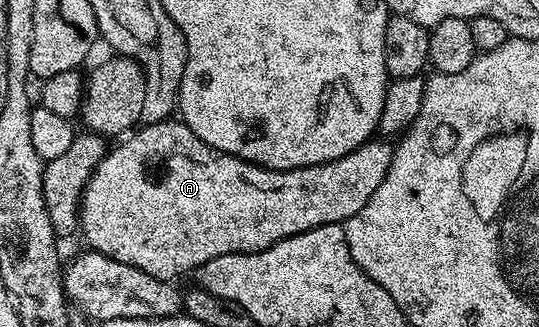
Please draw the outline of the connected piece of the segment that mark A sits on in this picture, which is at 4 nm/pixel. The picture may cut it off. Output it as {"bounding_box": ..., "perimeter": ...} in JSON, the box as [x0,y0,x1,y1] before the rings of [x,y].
{"bounding_box":[79,118,394,282],"perimeter":[[[169,118],[157,124],[137,127],[131,135],[124,139],[119,141],[121,144],[113,152],[111,149],[102,158],[102,162],[96,167],[86,186],[84,197],[80,200],[79,231],[81,233],[84,231],[85,238],[92,243],[89,245],[95,251],[101,252],[102,255],[114,258],[118,262],[126,262],[130,266],[138,266],[138,270],[146,270],[146,274],[154,274],[154,278],[159,280],[173,282],[179,281],[179,276],[184,276],[187,272],[188,275],[195,273],[196,269],[202,267],[206,262],[210,262],[210,258],[222,258],[226,254],[261,252],[286,238],[302,234],[306,230],[314,230],[318,226],[327,224],[343,224],[344,221],[354,218],[354,214],[358,214],[358,210],[362,210],[362,206],[366,206],[366,202],[370,202],[374,190],[378,190],[378,186],[382,186],[382,182],[390,170],[394,151],[393,145],[387,139],[373,138],[365,140],[362,146],[358,146],[350,154],[346,154],[334,162],[302,166],[294,170],[274,170],[251,164],[242,158],[226,154],[222,150],[214,150],[214,146],[202,142],[202,138],[198,138],[198,134],[194,134],[194,130],[190,130],[190,126],[186,126],[179,118]]]}

